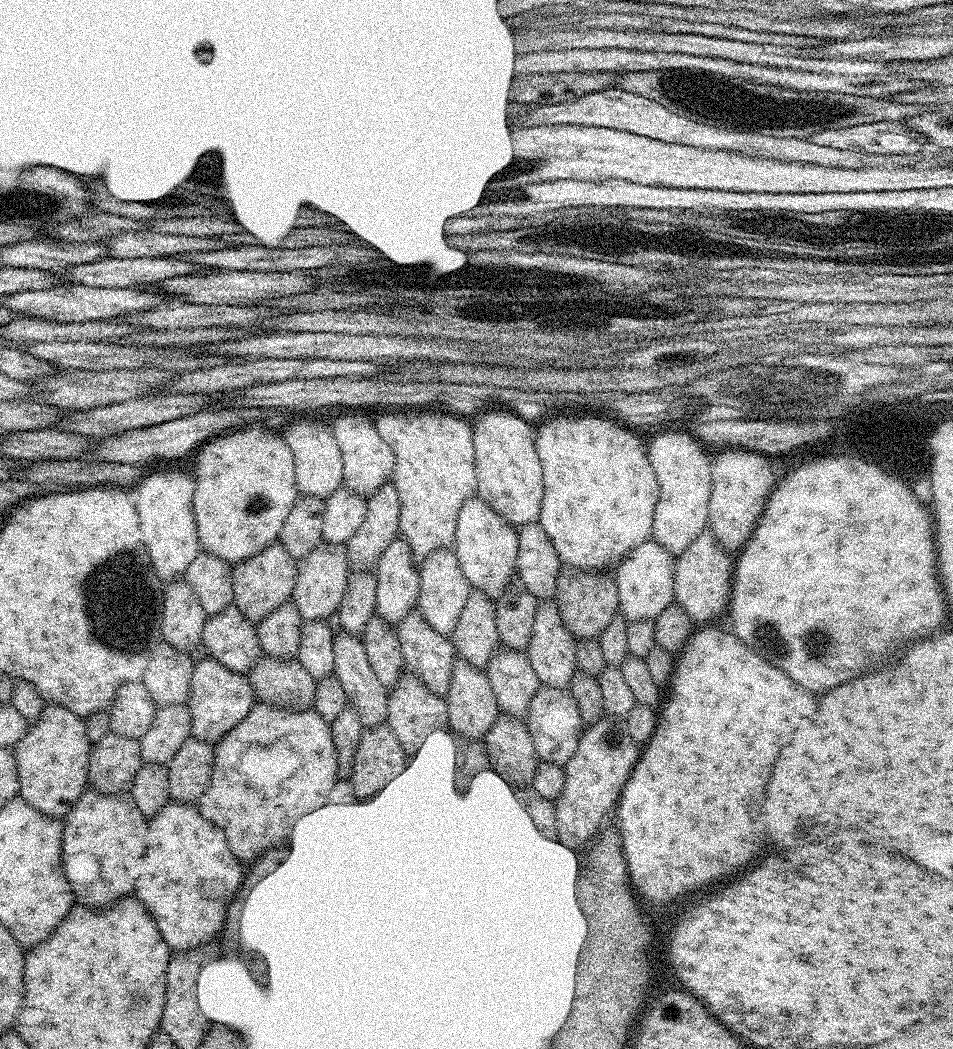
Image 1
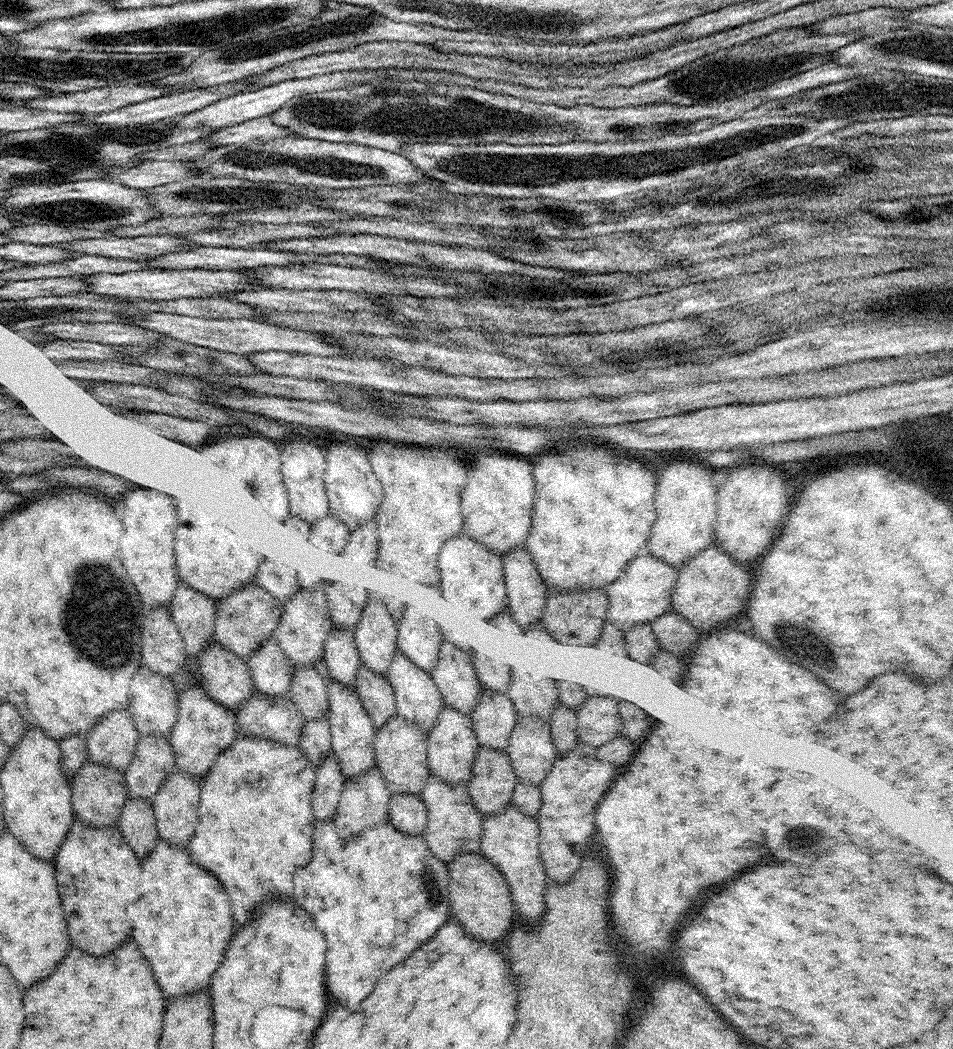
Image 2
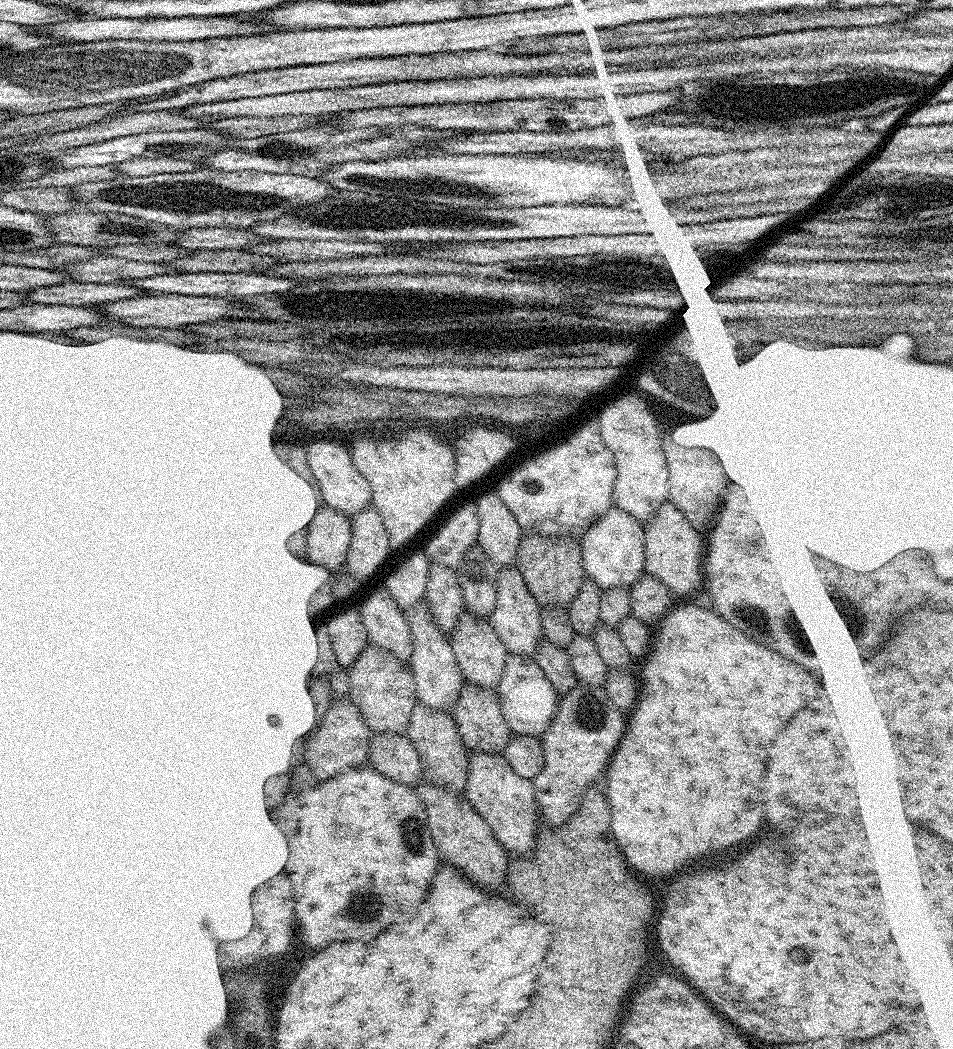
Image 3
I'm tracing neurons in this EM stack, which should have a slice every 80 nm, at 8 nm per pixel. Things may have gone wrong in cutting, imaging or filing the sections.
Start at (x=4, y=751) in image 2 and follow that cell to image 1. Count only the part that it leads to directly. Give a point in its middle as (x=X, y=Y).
(x=10, y=725)

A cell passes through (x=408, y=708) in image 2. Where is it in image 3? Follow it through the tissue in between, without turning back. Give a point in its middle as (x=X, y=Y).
(x=384, y=621)

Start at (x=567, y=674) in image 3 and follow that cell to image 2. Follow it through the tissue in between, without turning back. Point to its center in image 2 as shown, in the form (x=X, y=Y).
(x=563, y=723)

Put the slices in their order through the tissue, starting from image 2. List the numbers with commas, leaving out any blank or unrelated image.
2, 1, 3

